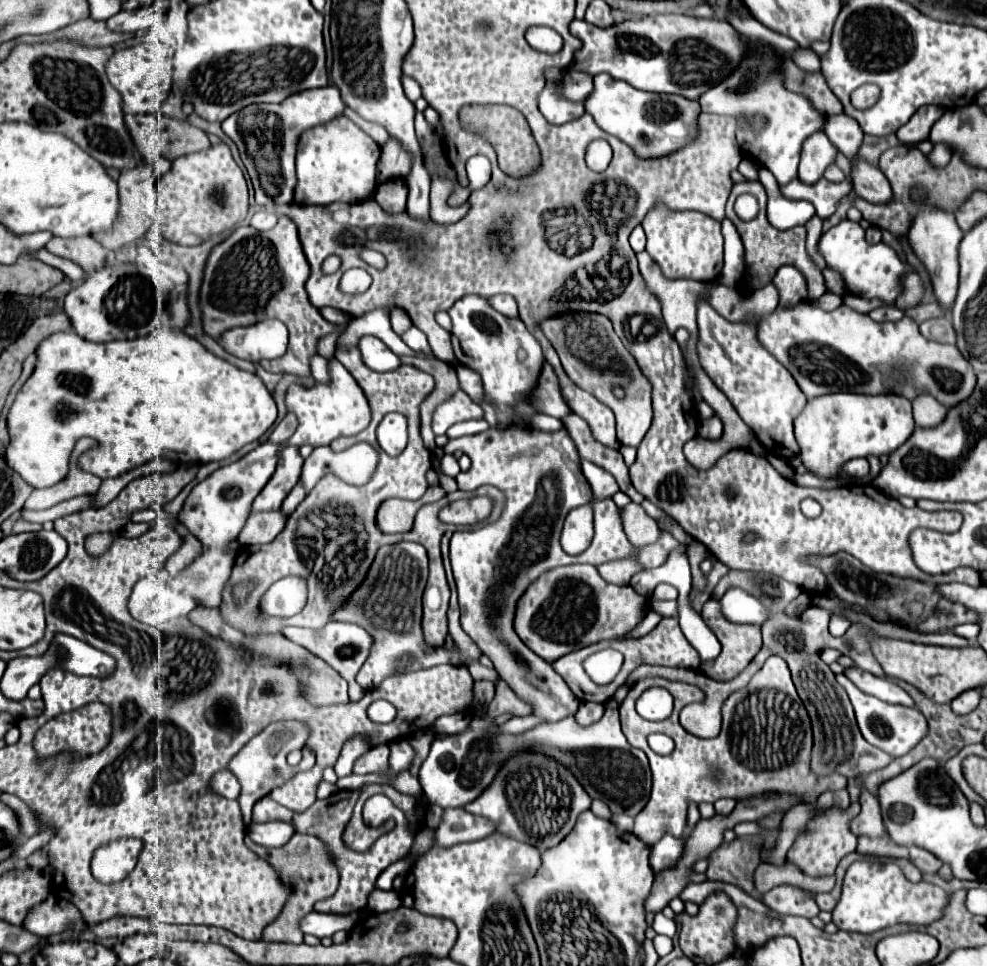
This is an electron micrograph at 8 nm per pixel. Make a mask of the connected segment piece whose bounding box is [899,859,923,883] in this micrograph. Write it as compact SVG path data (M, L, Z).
M899 859L901 863L903 863L903 873L905 873L905 877L909 879L909 881L913 881L913 883L919 883L921 879L923 879L923 875L921 875L921 871L909 861L909 859Z

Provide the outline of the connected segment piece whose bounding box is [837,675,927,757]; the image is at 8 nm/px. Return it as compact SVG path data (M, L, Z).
M837 675L837 681L845 687L851 703L853 703L853 709L855 709L855 715L857 715L857 723L859 723L859 729L863 733L863 737L883 749L885 753L893 755L893 757L901 757L905 753L909 753L925 735L927 735L927 721L923 719L923 713L919 709L909 709L909 707L901 707L901 705L891 705L891 703L885 703L881 699L875 699L871 695L865 695L861 689L855 687L855 683L851 683L845 675Z

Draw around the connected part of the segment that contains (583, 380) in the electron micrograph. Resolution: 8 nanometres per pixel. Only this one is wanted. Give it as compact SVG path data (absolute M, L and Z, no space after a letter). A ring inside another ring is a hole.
M565 313L561 317L547 319L547 323L543 323L543 333L555 347L565 373L615 413L619 443L625 447L639 447L653 417L653 387L639 369L633 355L623 347L621 339L613 331L611 321L597 313ZM615 387L625 391L623 399L613 395Z

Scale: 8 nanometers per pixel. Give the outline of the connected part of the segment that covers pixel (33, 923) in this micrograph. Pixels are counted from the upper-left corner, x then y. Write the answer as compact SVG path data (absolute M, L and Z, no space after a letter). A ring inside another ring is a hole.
M51 895L43 903L33 905L27 911L23 927L39 937L49 937L55 933L69 931L77 923L83 923L79 909L73 903L61 901L59 897Z

